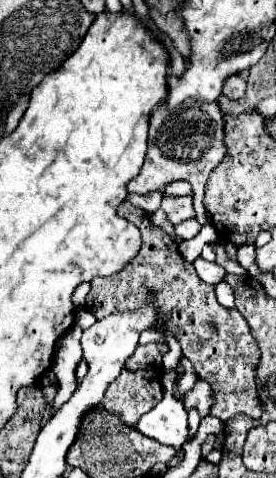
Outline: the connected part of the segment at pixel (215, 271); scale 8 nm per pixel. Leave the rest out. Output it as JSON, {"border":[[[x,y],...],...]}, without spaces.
{"border":[[[199,257],[193,265],[195,265],[195,269],[197,269],[197,275],[199,275],[205,283],[209,283],[209,285],[217,285],[226,275],[223,267],[215,262],[205,261],[205,259],[201,259],[201,257]]]}

